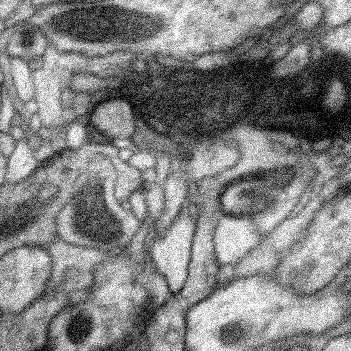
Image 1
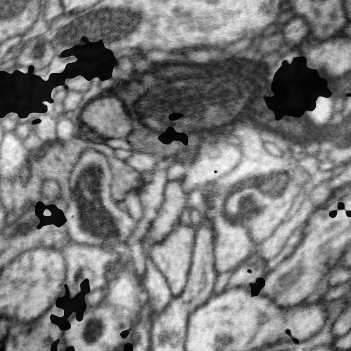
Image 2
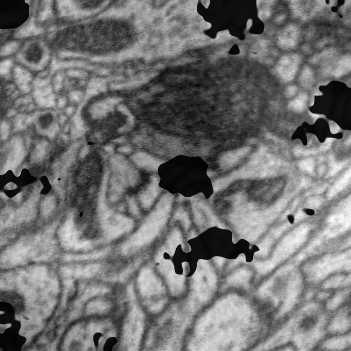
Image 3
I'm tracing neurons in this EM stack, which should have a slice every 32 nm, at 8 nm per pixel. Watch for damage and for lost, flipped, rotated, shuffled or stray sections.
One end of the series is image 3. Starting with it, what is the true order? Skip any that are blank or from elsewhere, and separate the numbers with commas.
3, 2, 1

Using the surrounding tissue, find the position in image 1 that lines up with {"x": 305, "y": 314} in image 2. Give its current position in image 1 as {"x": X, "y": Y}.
{"x": 321, "y": 305}

